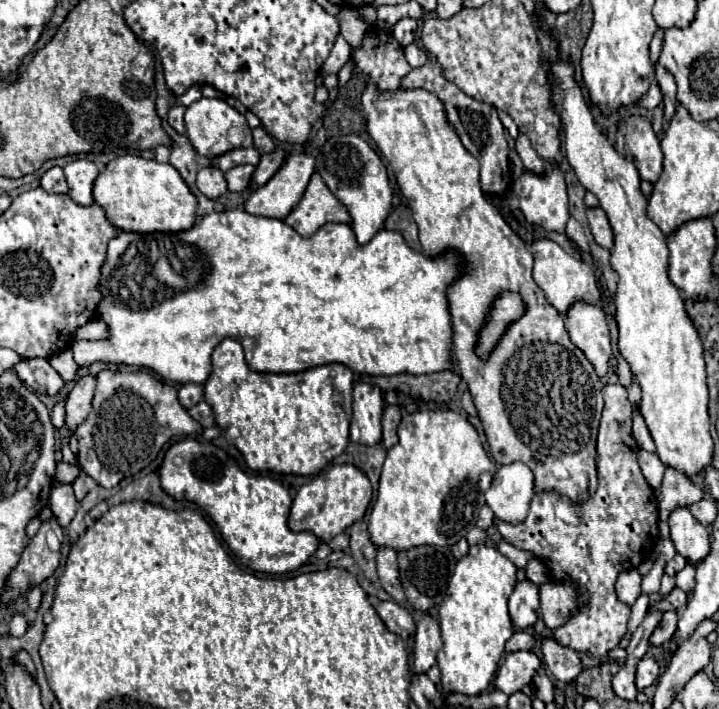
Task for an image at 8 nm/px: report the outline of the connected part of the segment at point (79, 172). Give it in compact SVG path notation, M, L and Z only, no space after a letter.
M76 159L64 167L64 175L68 181L68 195L82 207L92 205L94 203L92 187L96 177L100 175L96 163L88 159Z

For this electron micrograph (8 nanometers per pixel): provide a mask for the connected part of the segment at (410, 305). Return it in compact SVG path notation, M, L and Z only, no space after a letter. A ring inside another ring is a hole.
M232 209L232 211L218 211L204 215L192 229L180 233L130 233L122 231L108 243L108 255L100 275L100 307L98 317L108 325L108 339L102 341L76 341L72 351L74 359L80 367L90 367L94 361L114 363L114 365L136 365L148 367L156 371L162 379L174 383L204 383L210 375L210 355L214 347L230 337L240 339L244 349L245 359L252 371L268 371L268 373L298 373L326 363L344 363L354 373L366 375L396 375L396 373L436 373L450 369L450 345L452 345L452 325L450 325L450 311L446 303L446 287L462 273L462 261L454 251L448 251L440 257L426 259L422 253L410 249L398 231L382 229L378 231L370 243L358 245L350 225L344 223L328 223L318 229L312 237L300 237L292 227L288 227L283 220L268 217L248 215L246 211Z

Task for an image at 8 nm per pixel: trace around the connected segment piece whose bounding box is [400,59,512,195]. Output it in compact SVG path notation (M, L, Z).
M434 59L426 61L422 67L412 69L408 75L404 75L404 79L400 81L400 89L426 89L432 91L444 103L448 123L458 133L466 151L474 155L480 163L480 185L484 193L504 195L510 189L512 177L510 177L510 161L508 161L508 143L504 139L504 127L498 119L498 111L494 105L472 99L464 91L460 91L454 83L446 81L440 65Z

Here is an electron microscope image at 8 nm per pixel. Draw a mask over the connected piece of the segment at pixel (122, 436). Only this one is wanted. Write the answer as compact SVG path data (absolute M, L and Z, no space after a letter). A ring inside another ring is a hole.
M104 369L96 377L92 411L76 429L80 467L102 487L116 487L124 477L142 471L156 459L164 443L180 435L200 435L202 427L178 403L174 387L152 379L148 373Z

